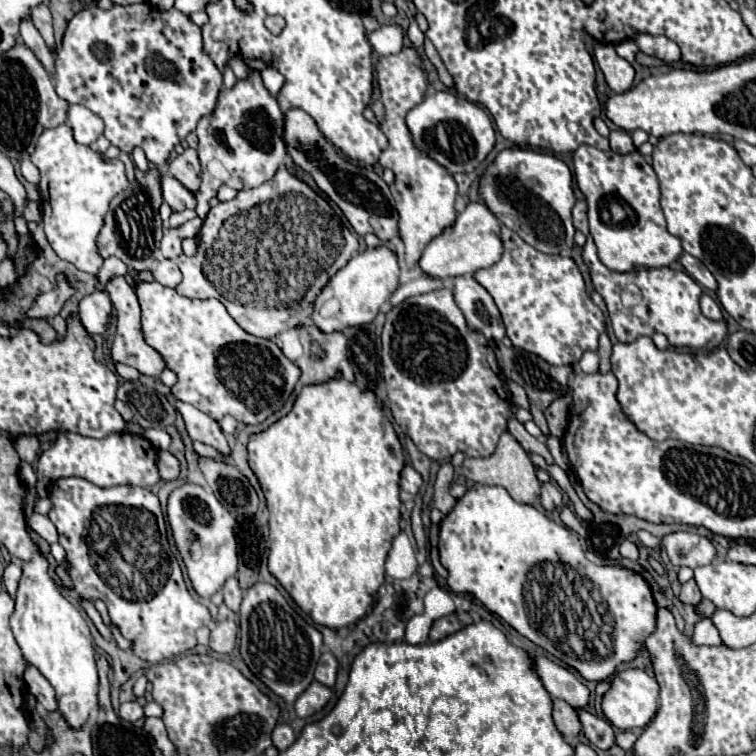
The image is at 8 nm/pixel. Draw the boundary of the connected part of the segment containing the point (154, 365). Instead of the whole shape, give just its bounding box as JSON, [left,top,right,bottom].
[105,278,165,376]

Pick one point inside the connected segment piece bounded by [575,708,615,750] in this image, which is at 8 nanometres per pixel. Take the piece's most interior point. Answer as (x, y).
(599, 732)

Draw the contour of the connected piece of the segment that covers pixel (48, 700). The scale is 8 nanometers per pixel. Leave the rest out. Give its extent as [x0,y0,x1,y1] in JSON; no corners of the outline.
[25,666,57,714]

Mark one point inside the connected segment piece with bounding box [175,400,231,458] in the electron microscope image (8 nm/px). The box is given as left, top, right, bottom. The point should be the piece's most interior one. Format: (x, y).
(201, 427)

